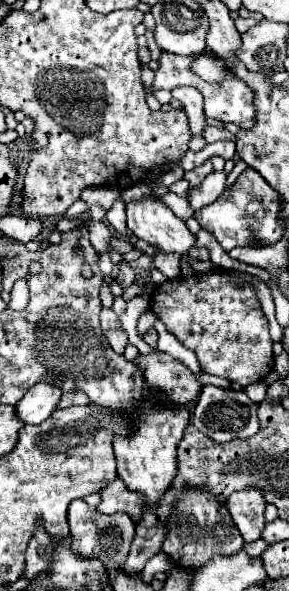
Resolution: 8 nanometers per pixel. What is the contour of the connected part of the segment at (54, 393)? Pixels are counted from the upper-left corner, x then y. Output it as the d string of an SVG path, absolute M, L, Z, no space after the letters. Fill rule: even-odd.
M38 382L16 404L16 412L20 420L24 420L26 424L42 424L58 408L60 396L62 396L62 388L52 386L48 382Z

